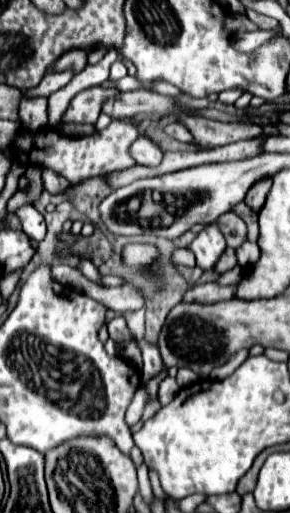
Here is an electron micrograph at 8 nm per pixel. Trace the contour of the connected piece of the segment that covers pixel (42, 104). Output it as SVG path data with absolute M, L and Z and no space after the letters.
M21 96L19 100L19 116L27 126L47 126L47 98L45 96Z

